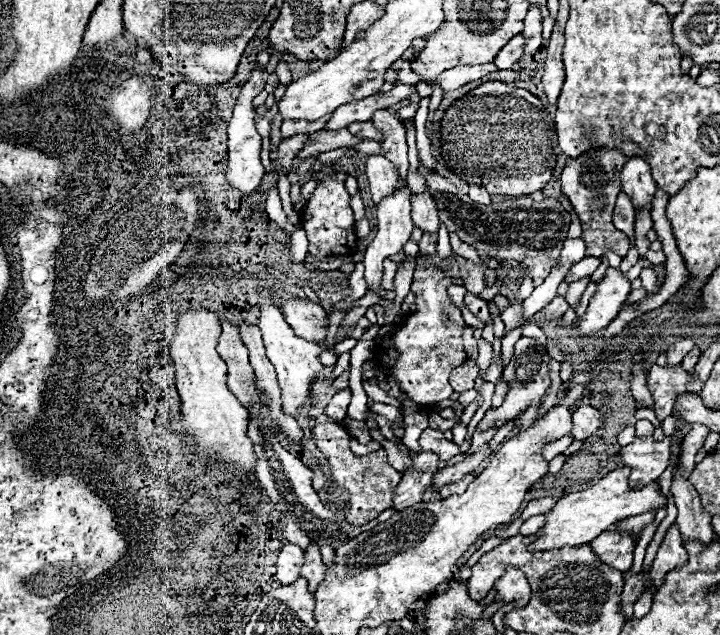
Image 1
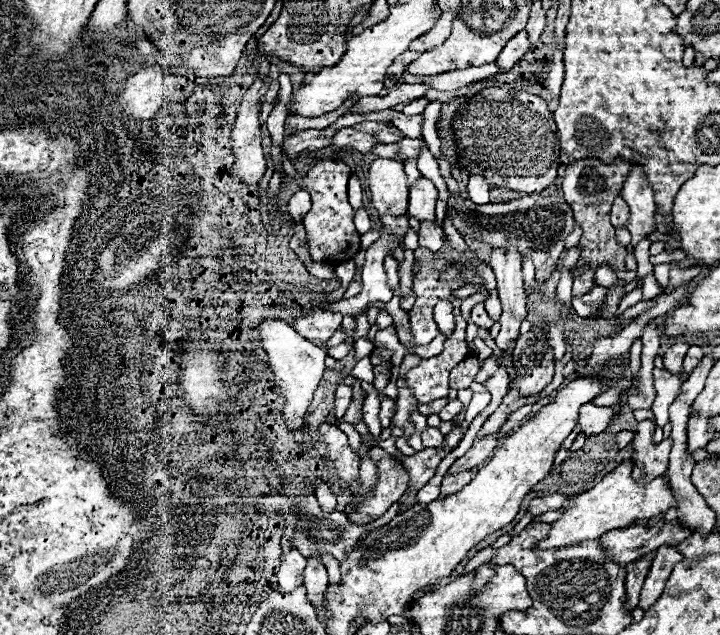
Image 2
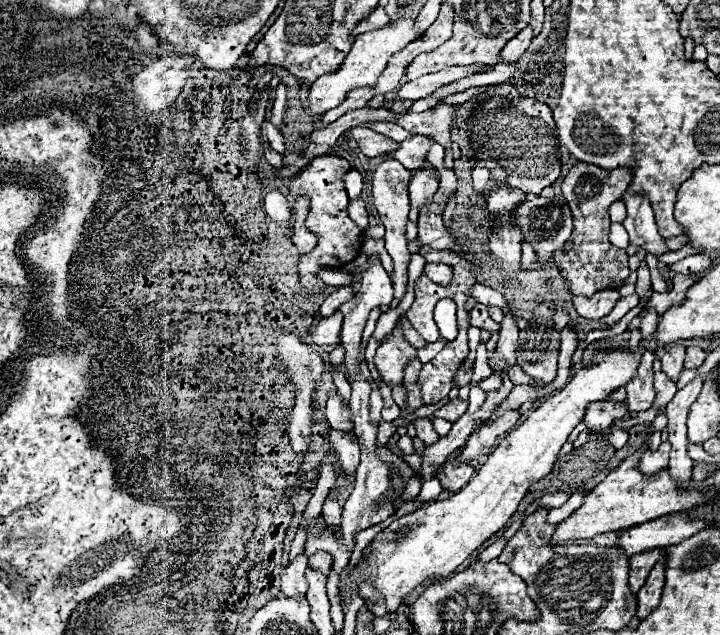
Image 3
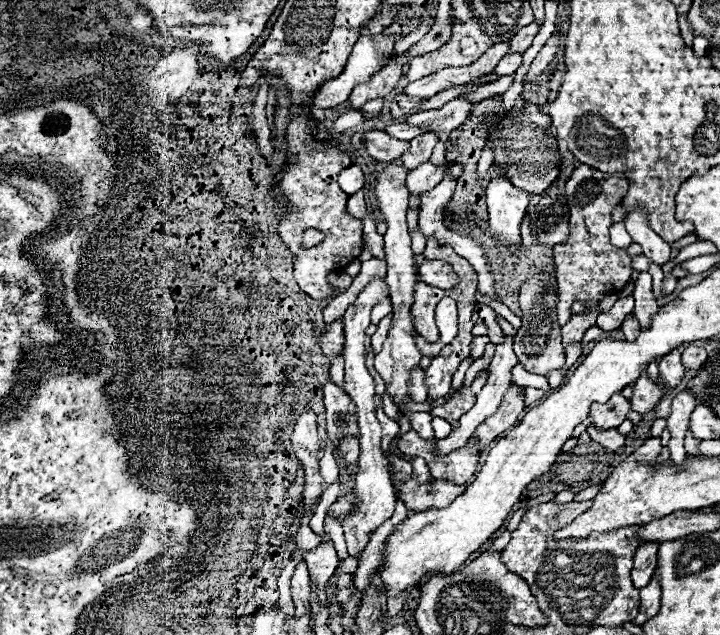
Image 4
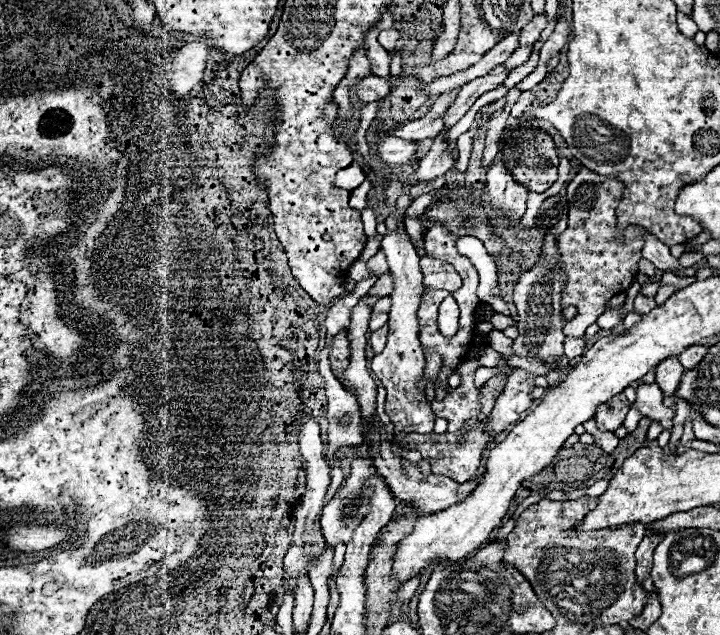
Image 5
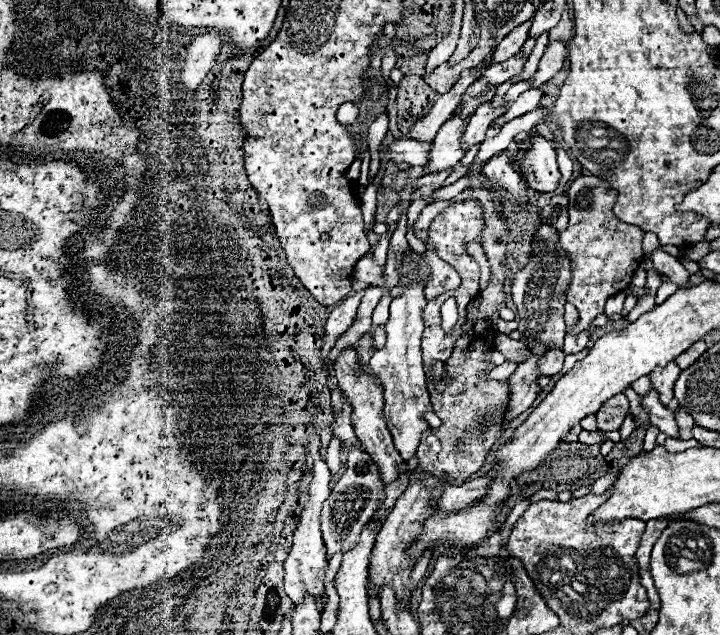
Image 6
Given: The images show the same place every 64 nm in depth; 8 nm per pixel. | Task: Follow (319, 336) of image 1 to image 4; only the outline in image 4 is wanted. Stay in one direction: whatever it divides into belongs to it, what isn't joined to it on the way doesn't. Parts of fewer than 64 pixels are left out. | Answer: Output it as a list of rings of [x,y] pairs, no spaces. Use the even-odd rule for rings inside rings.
[[[342,320],[330,324],[322,334],[322,352],[332,360],[332,356],[340,356],[344,352],[344,328]]]

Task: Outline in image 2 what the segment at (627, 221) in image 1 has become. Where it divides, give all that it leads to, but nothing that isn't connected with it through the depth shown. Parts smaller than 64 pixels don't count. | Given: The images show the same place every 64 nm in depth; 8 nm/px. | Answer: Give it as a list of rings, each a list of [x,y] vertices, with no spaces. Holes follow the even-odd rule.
[[[618,196],[612,204],[612,224],[622,228],[626,226],[626,220],[628,220],[628,204],[622,200],[622,196]]]

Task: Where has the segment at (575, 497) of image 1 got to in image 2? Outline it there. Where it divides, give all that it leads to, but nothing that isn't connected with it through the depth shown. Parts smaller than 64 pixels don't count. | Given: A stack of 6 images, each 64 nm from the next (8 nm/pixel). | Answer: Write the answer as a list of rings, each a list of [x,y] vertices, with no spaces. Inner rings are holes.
[[[631,461],[620,464],[606,478],[602,478],[592,490],[582,492],[576,498],[574,506],[568,508],[562,514],[562,518],[552,524],[552,530],[550,530],[548,538],[542,540],[538,544],[538,548],[550,550],[550,548],[566,546],[566,544],[580,544],[584,540],[596,540],[604,532],[626,528],[626,526],[638,522],[638,520],[650,520],[650,518],[656,518],[664,512],[668,512],[670,508],[676,508],[676,498],[674,498],[670,486],[664,482],[662,476],[644,484],[644,486],[640,486],[632,478],[632,466]]]

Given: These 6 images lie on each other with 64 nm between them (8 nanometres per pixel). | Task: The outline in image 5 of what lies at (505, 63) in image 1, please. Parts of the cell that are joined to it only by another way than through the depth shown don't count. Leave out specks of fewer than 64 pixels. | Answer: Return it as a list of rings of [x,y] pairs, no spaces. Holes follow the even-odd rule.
[[[536,14],[534,20],[522,28],[522,36],[520,36],[520,46],[522,44],[534,44],[540,38],[540,32],[546,28],[548,20],[546,14]]]

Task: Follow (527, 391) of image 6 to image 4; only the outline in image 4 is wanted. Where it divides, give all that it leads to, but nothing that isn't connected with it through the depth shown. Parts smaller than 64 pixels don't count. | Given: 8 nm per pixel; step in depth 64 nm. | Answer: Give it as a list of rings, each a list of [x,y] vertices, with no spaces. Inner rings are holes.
[[[512,384],[504,396],[502,396],[502,402],[498,406],[498,410],[484,422],[476,428],[476,436],[478,440],[470,438],[472,442],[478,442],[478,450],[486,450],[490,442],[494,442],[504,430],[512,428],[516,422],[518,422],[518,416],[524,412],[526,408],[526,396],[520,392],[520,386]]]

